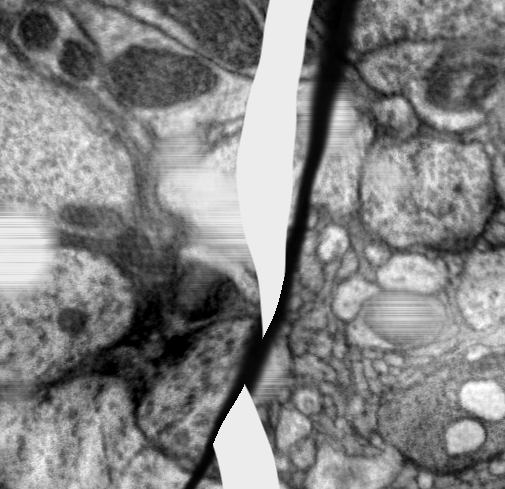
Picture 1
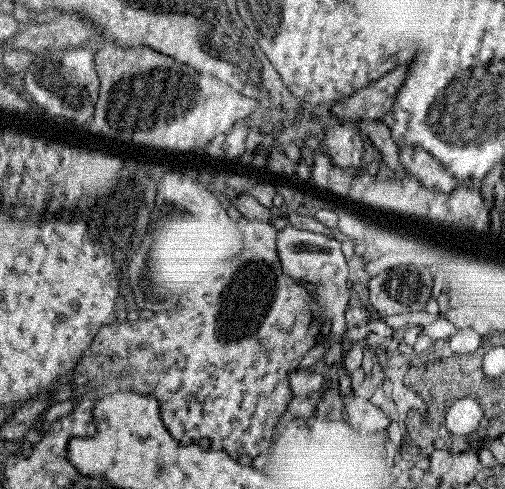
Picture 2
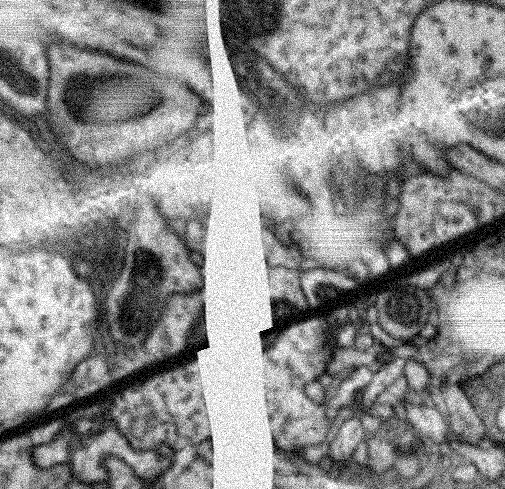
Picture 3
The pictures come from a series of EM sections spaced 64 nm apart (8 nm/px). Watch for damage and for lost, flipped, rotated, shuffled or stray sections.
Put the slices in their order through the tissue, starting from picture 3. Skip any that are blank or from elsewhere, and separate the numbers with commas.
3, 2, 1

